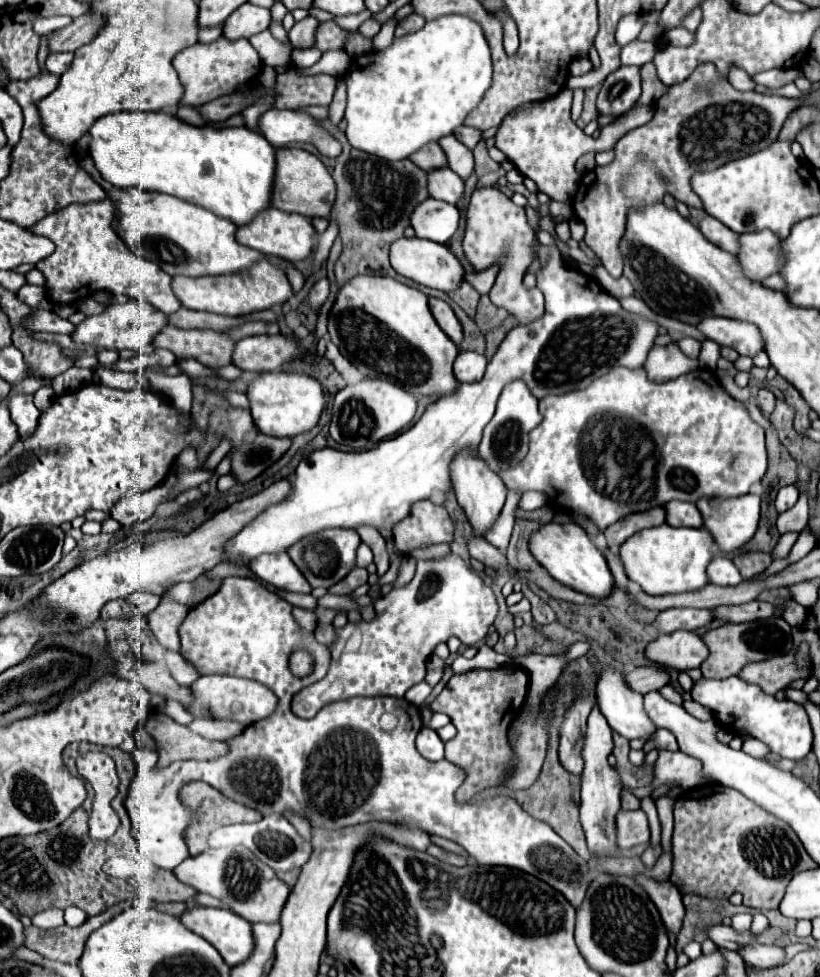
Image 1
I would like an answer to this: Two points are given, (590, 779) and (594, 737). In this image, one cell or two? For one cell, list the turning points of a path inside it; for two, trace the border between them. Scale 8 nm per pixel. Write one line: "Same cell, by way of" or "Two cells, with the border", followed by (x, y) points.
Same cell, by way of (595, 758)

